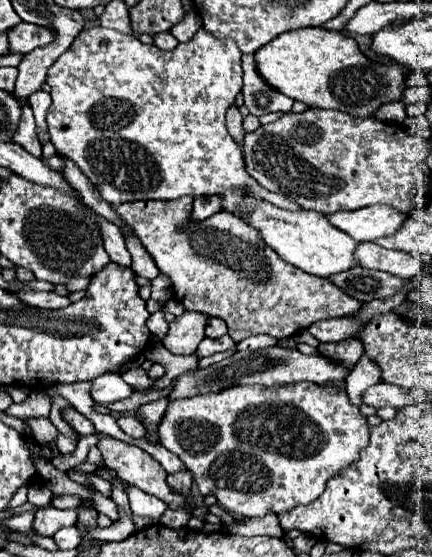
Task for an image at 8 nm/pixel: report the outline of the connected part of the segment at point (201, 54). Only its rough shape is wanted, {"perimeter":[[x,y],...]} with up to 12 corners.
{"perimeter":[[81,30],[49,68],[57,154],[109,204],[245,188],[241,52]]}

